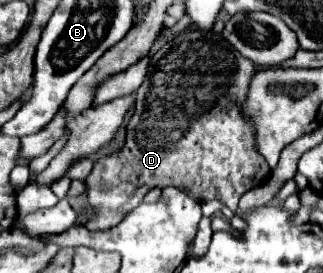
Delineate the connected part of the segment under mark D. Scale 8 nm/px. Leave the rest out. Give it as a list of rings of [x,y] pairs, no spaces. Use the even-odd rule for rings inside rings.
[[[190,28],[158,48],[150,56],[148,74],[142,86],[136,90],[136,106],[126,126],[126,142],[122,150],[118,154],[98,158],[94,162],[94,170],[84,180],[90,204],[100,208],[96,220],[90,220],[86,228],[114,228],[142,202],[142,198],[154,186],[174,186],[198,202],[208,202],[216,198],[236,212],[240,196],[250,188],[256,188],[260,182],[264,184],[270,176],[270,168],[264,156],[256,150],[256,128],[248,124],[242,114],[242,104],[248,94],[250,78],[258,70],[264,68],[240,56],[240,52],[236,52],[228,44],[228,40],[222,38],[222,34],[214,34],[212,30],[202,32],[198,28]]]

